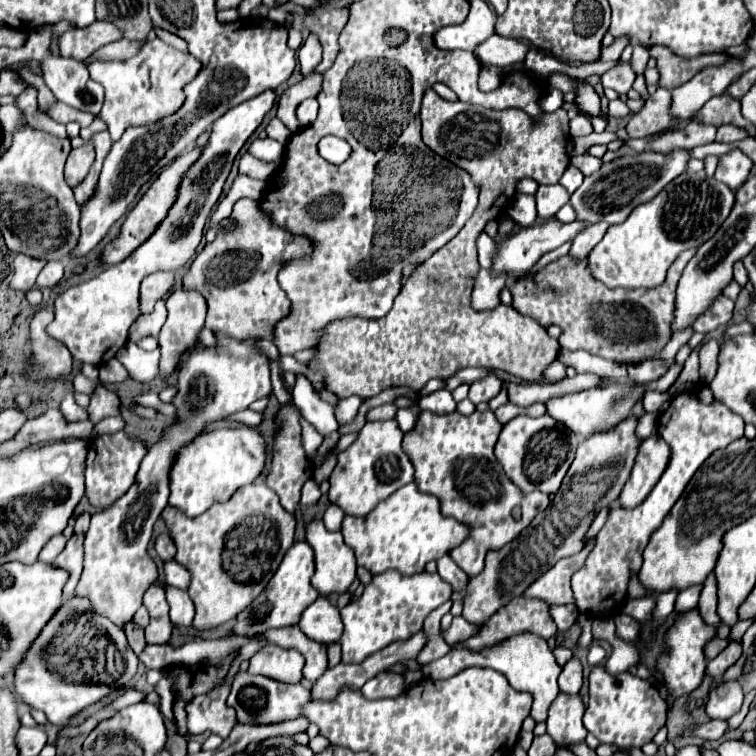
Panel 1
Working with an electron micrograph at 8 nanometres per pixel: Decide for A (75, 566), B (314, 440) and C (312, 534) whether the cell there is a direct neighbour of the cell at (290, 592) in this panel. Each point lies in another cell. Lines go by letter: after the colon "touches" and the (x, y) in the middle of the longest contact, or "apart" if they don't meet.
A: apart
B: apart
C: touches (314, 568)

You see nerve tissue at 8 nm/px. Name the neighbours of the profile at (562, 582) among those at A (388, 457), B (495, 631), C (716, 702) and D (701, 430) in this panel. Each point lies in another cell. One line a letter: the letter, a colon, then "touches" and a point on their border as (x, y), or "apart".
A: apart
B: touches (536, 598)
C: apart
D: touches (577, 570)

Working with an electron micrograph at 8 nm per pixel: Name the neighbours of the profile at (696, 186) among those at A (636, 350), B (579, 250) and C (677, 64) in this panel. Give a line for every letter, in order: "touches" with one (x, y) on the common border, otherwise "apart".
A: touches (635, 288)
B: touches (599, 241)
C: apart

